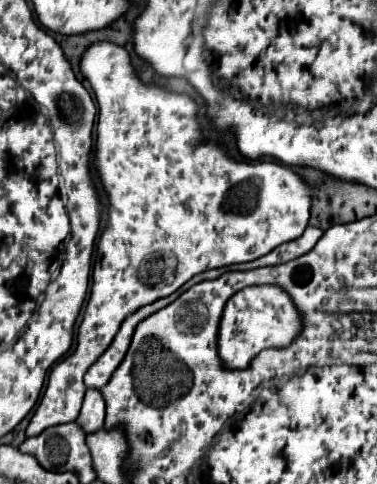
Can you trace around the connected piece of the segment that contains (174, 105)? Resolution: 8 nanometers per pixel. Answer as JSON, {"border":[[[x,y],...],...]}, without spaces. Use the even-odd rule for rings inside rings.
{"border":[[[97,41],[81,55],[79,69],[97,95],[99,121],[95,163],[99,179],[109,197],[109,219],[97,243],[91,297],[83,313],[83,323],[79,325],[77,349],[51,369],[47,389],[29,421],[27,437],[35,437],[47,427],[71,423],[77,419],[85,395],[83,375],[107,351],[121,323],[139,307],[171,295],[193,275],[199,275],[207,269],[253,261],[283,243],[299,239],[311,217],[311,185],[305,183],[299,173],[275,161],[237,161],[219,141],[203,141],[203,127],[197,117],[199,107],[195,99],[185,93],[169,91],[161,85],[143,83],[129,59],[129,53],[123,47],[111,41]],[[155,251],[177,253],[175,285],[149,287],[139,281],[139,263],[147,253]]]}

